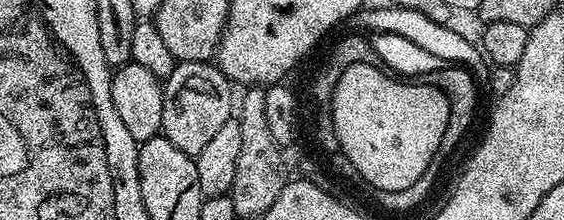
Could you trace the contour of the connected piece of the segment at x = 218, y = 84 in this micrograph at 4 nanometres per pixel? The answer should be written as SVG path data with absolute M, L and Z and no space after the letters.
M179 61L174 66L172 75L164 79L162 94L164 95L164 119L161 136L172 143L172 147L180 147L188 156L197 158L200 151L224 123L232 119L236 109L236 93L232 90L232 82L221 72L217 64L210 61Z

